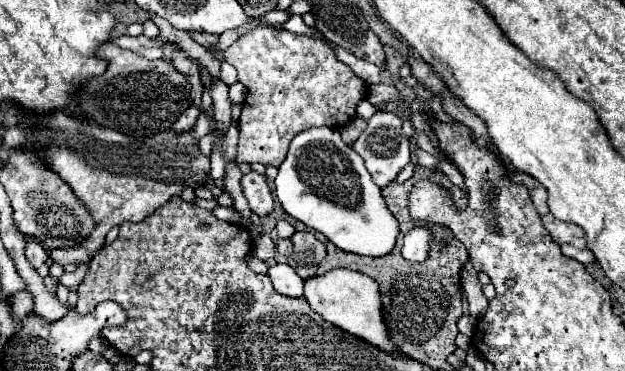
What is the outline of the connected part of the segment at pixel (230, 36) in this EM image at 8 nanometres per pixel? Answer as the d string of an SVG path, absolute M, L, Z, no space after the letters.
M227 30L227 32L223 32L221 36L219 36L219 42L213 46L213 48L207 48L207 52L211 54L211 56L217 56L217 52L221 54L227 46L231 46L235 40L239 38L239 33L237 30Z

